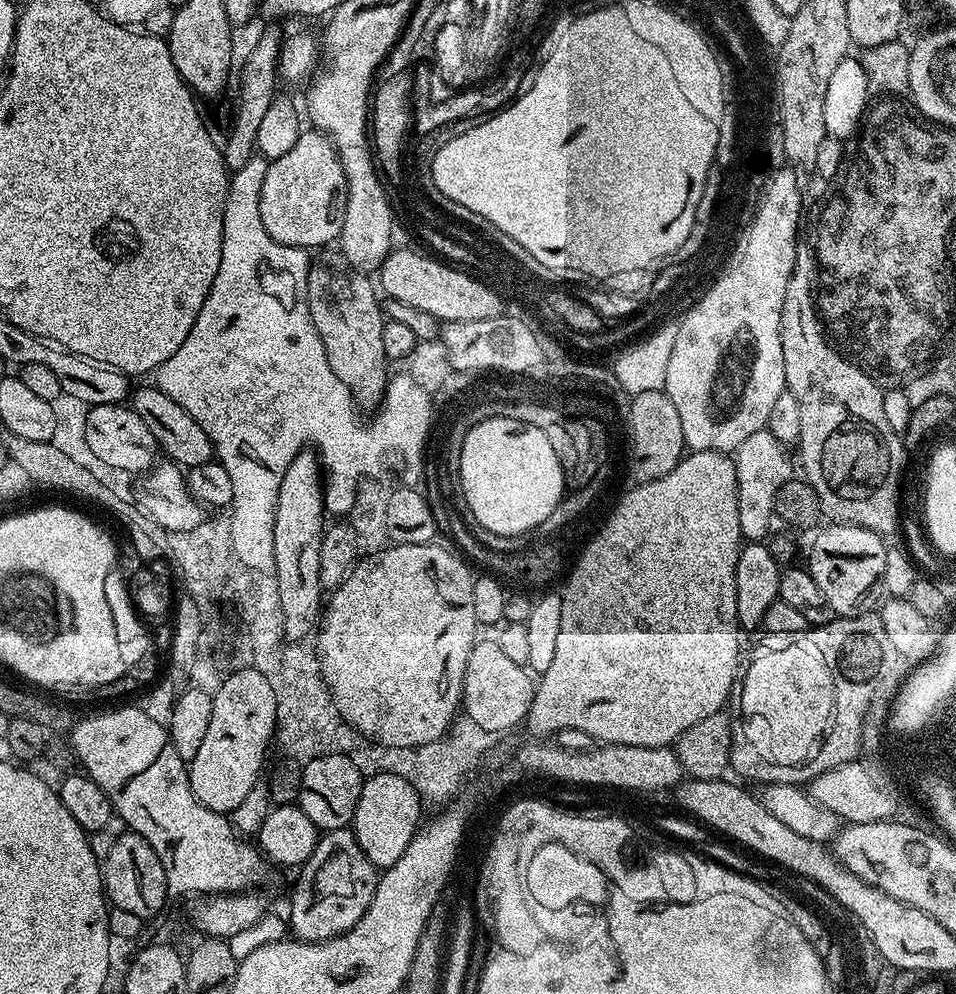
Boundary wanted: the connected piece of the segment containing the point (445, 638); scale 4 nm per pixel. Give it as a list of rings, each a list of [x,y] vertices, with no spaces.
[[[440,542],[430,544],[392,544],[373,556],[365,555],[357,559],[355,568],[337,588],[331,589],[329,598],[322,608],[318,621],[318,635],[315,637],[315,651],[320,658],[320,673],[324,675],[326,686],[332,700],[340,711],[340,716],[349,729],[361,732],[368,742],[382,747],[416,747],[423,743],[434,742],[452,727],[458,716],[458,709],[464,695],[464,675],[466,662],[472,653],[472,647],[478,643],[478,623],[474,614],[474,573],[463,564],[465,561],[451,547],[443,548]]]

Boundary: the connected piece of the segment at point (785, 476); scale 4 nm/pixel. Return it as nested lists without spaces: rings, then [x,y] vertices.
[[[767,427],[759,428],[750,434],[750,438],[746,438],[746,442],[736,447],[734,459],[738,478],[738,522],[740,535],[745,541],[764,542],[769,539],[768,531],[774,523],[775,495],[794,476],[794,460],[788,457],[788,452],[789,449],[780,444]]]

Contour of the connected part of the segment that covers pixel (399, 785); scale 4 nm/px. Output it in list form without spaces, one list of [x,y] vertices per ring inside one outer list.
[[[378,773],[365,779],[351,827],[358,838],[358,846],[362,846],[366,858],[370,858],[376,869],[386,870],[394,866],[402,854],[406,854],[406,846],[410,846],[422,824],[420,804],[421,795],[406,778],[392,773]]]

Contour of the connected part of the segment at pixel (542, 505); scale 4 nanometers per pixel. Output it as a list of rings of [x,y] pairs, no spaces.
[[[503,416],[486,418],[466,434],[460,476],[470,513],[486,530],[500,536],[523,536],[531,528],[539,529],[566,495],[562,466],[546,434]]]

